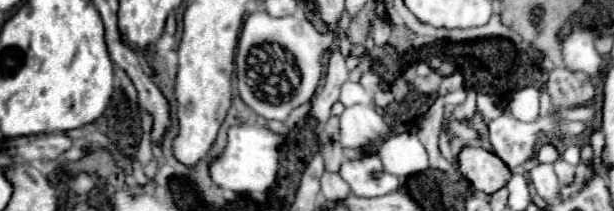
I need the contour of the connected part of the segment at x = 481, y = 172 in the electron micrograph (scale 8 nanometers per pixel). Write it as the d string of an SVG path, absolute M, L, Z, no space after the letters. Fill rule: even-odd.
M466 146L460 150L458 170L474 190L480 190L484 194L494 194L500 190L512 174L496 154L486 152L478 146Z

